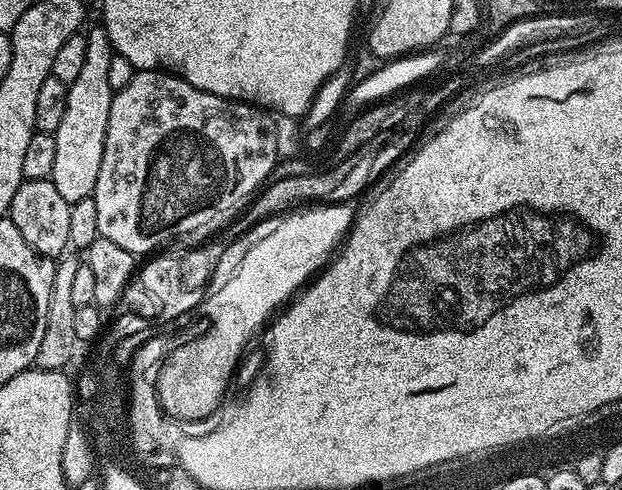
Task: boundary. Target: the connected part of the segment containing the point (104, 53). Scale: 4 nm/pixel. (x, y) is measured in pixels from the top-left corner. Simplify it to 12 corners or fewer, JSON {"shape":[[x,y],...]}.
{"shape":[[107,30],[87,32],[55,138],[55,190],[93,195],[114,92]]}

